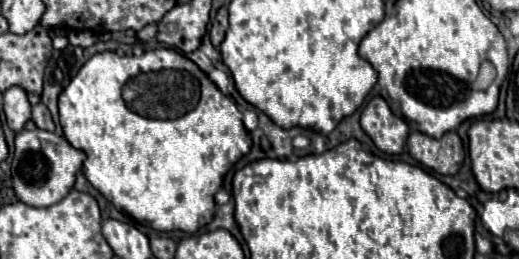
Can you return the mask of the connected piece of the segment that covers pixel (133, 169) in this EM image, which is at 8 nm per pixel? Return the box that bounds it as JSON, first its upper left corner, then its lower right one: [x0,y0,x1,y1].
[58,48,252,234]

